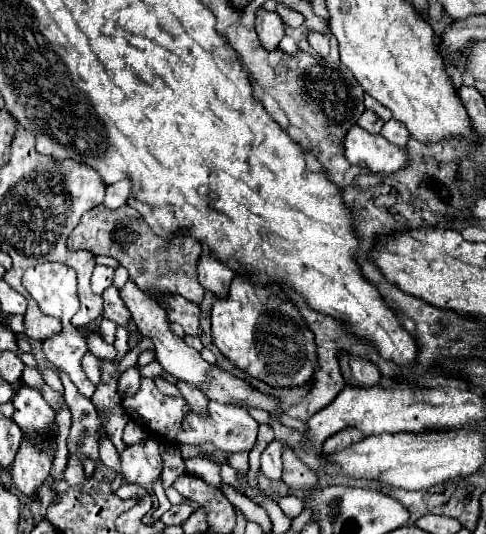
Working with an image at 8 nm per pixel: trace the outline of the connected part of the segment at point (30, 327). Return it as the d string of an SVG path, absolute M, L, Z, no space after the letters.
M27 301L27 311L23 315L23 325L25 325L25 335L33 341L43 341L47 337L53 337L57 333L61 333L61 321L59 319L51 319L45 317L35 303Z

